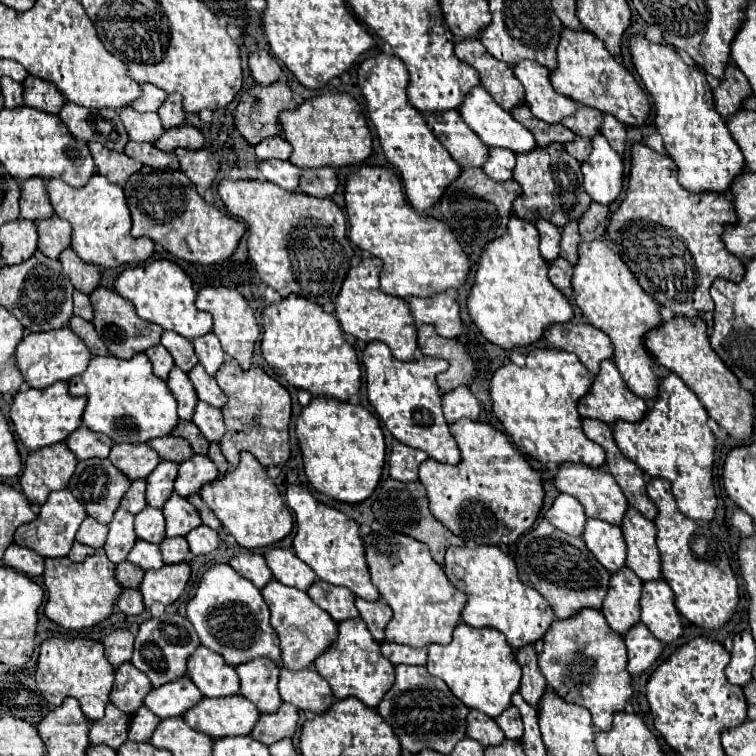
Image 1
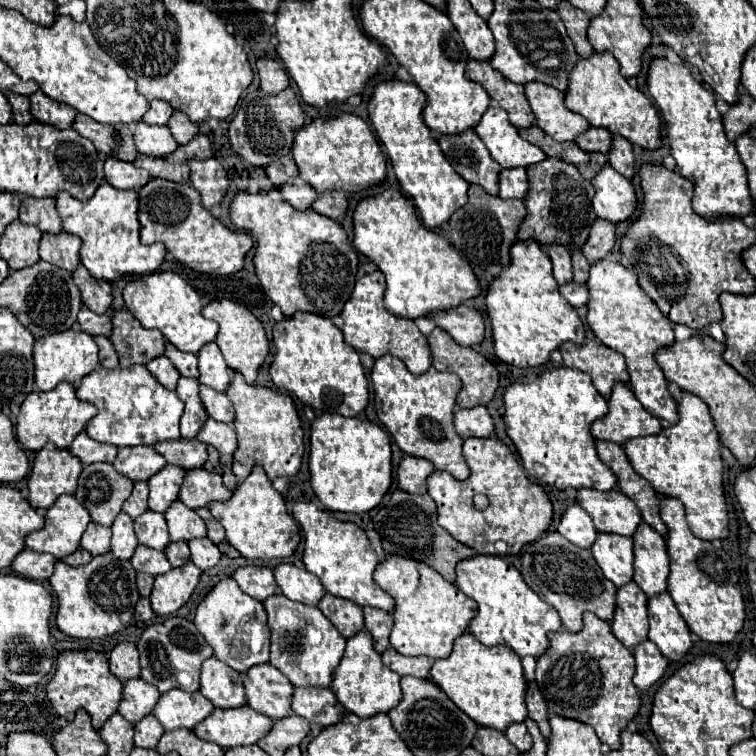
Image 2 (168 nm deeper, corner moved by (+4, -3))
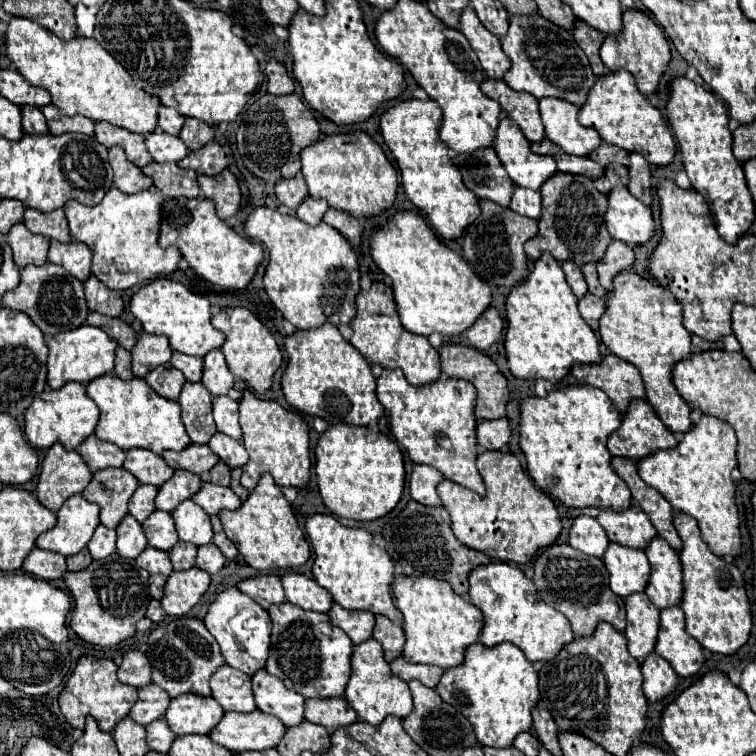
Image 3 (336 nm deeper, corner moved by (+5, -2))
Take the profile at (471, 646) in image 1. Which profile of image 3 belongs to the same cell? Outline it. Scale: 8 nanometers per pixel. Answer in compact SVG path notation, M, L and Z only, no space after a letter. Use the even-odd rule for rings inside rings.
M483 643L469 645L465 651L465 661L457 667L445 669L435 689L443 701L453 705L469 719L469 723L475 727L477 741L489 747L509 747L517 733L527 731L531 727L531 707L539 699L537 673L533 671L533 665L523 655L523 651L519 651L519 647L511 643L499 643L497 647L485 647Z

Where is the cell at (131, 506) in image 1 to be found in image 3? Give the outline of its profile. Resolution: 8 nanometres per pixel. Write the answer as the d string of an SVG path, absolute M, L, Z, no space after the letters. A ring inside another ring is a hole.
M139 485L137 491L133 493L133 497L129 499L129 513L143 523L151 511L155 511L153 499L157 495L157 487L155 485Z

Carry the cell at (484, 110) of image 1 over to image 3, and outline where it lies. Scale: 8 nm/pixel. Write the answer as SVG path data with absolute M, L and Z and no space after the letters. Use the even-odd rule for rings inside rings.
M509 117L499 119L493 149L509 177L521 187L539 189L543 181L557 173L553 157L533 153L519 125L513 123Z

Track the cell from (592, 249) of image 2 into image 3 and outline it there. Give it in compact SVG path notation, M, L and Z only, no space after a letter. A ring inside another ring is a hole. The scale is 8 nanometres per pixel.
M611 239L611 243L605 249L605 255L595 263L601 285L609 291L613 275L617 275L623 269L629 269L633 265L633 261L635 261L633 249L619 239Z

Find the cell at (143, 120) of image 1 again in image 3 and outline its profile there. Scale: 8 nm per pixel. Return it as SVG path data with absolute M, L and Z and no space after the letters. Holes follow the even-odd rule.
M163 131L149 133L145 137L145 147L147 151L151 151L151 157L157 163L167 163L167 161L177 163L179 159L183 159L189 153L187 145L179 137L171 137Z

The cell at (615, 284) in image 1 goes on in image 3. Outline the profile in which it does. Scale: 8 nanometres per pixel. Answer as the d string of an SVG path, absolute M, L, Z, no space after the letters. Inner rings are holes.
M617 273L613 277L613 289L605 295L605 313L599 319L599 335L605 347L633 363L645 383L645 399L655 409L659 419L673 433L687 433L691 427L689 403L677 393L671 383L671 369L677 359L687 359L691 353L691 333L683 327L683 313L675 297L661 289L659 285L635 275L635 273Z

